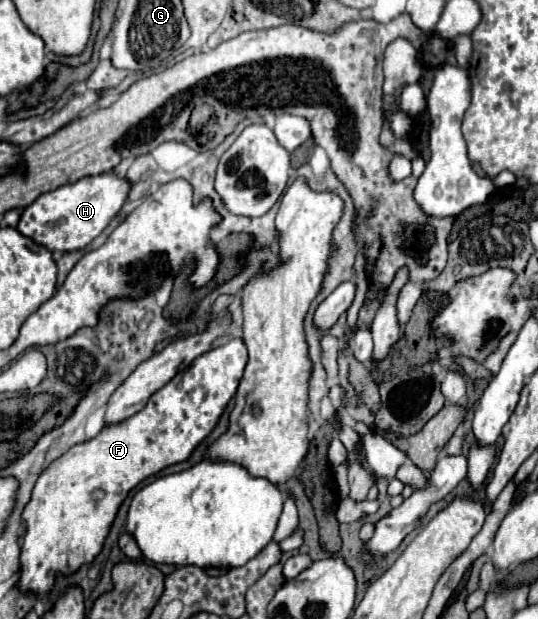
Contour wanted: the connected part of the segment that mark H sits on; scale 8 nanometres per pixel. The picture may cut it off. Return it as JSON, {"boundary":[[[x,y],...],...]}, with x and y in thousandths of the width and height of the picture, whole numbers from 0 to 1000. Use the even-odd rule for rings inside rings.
{"boundary":[[[210,276],[177,283],[177,286],[154,286],[132,299],[106,302],[102,309],[72,315],[65,328],[50,331],[39,341],[32,373],[54,386],[61,386],[69,396],[87,399],[91,405],[147,405],[158,402],[180,380],[188,380],[199,363],[210,357],[210,351],[225,341],[225,334],[236,325],[240,296],[225,286],[217,286]]]}

